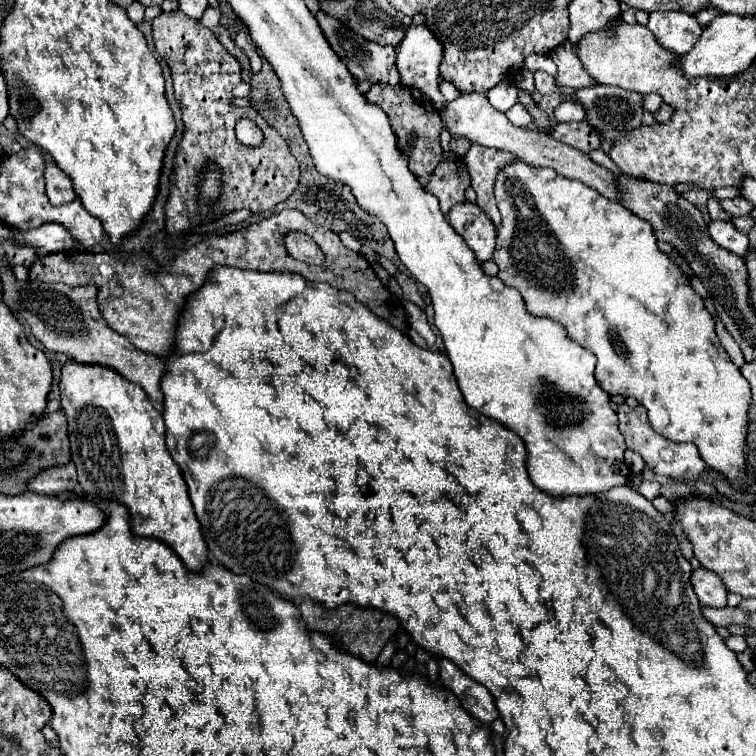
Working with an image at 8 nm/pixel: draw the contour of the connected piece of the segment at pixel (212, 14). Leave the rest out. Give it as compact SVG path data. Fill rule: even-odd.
M207 8L205 10L205 14L203 14L203 18L201 18L201 22L209 28L209 30L217 30L219 28L219 18L221 18L221 12L217 10L217 8Z

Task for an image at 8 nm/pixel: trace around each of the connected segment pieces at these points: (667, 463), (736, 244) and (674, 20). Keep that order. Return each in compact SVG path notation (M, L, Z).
M623 402L617 408L617 416L619 416L619 430L625 438L627 448L641 454L645 464L655 474L663 474L663 476L669 476L669 478L697 478L705 470L705 462L701 460L701 456L697 452L697 446L689 444L689 442L671 442L671 440L665 440L665 436L653 432L653 428L647 420L647 412L641 404L631 408Z
M725 220L711 222L709 224L709 236L713 238L715 244L719 244L721 248L725 248L737 256L745 256L749 250L749 238Z
M653 12L649 14L647 28L655 40L673 54L685 54L701 36L701 26L695 16L685 12Z

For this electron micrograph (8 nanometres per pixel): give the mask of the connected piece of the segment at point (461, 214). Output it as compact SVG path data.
M461 202L451 208L449 222L475 252L479 262L491 260L495 250L495 226L489 216L471 202Z

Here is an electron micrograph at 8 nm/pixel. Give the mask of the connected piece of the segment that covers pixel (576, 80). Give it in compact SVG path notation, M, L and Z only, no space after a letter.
M565 42L555 52L551 52L551 58L557 64L557 82L561 86L569 86L569 88L577 90L577 88L595 84L593 80L589 80L587 72L583 70L583 66L575 54L575 46L571 42Z

